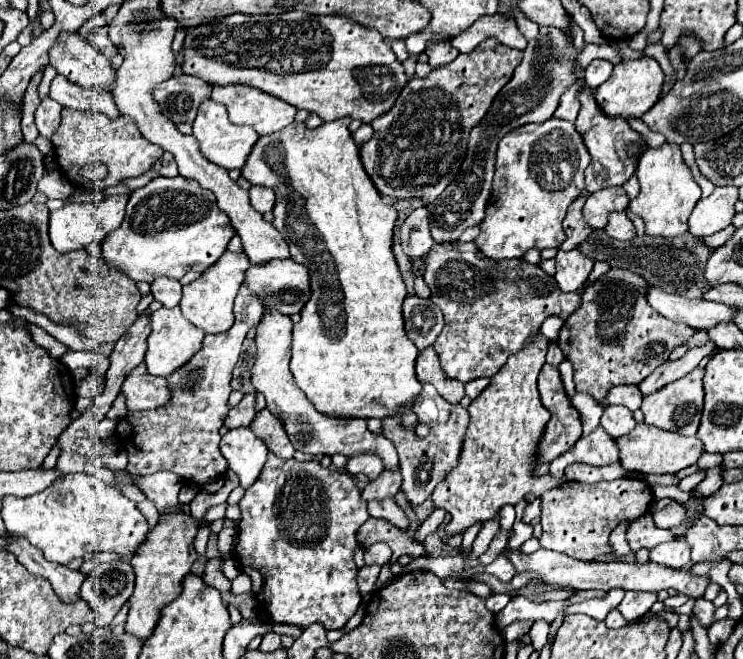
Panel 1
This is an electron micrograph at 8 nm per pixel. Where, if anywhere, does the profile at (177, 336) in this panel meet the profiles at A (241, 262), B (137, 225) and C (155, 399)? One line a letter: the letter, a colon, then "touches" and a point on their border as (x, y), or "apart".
A: touches (191, 322)
B: apart
C: touches (153, 374)

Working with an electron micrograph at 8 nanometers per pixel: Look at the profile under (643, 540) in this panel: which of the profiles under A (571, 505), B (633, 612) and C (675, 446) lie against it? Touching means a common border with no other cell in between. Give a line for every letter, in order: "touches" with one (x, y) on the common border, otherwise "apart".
A: touches (639, 516)
B: apart
C: apart

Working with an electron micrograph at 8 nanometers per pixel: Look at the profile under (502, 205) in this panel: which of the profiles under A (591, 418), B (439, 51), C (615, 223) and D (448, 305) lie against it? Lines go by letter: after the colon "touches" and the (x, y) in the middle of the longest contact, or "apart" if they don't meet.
A: apart
B: apart
C: apart
D: touches (490, 258)

